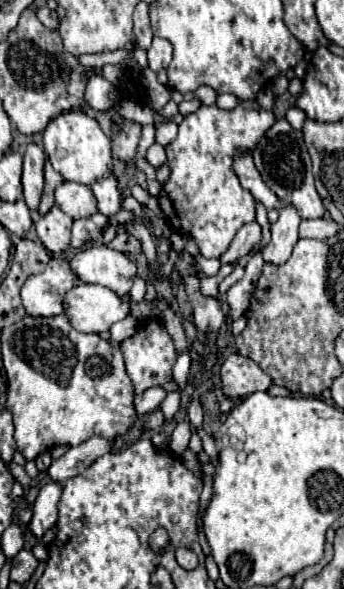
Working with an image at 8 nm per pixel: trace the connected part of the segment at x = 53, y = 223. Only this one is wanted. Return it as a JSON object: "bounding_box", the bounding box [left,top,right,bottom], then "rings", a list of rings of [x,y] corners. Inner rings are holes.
{"bounding_box":[35,205,73,255],"rings":[[[53,205],[53,209],[47,215],[43,215],[35,227],[37,227],[37,235],[41,243],[53,255],[57,255],[69,247],[71,225],[73,225],[73,219],[67,217],[57,205]]]}

